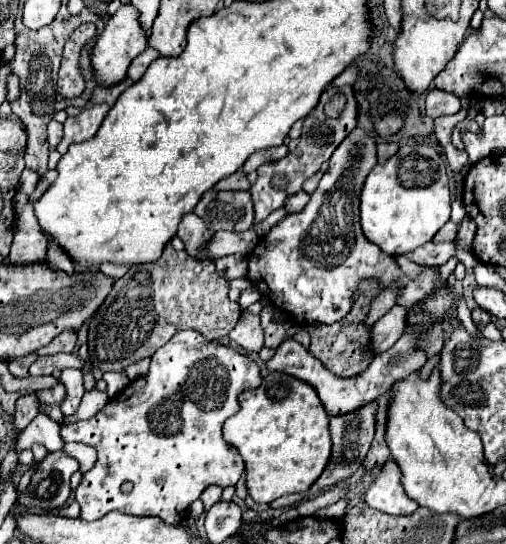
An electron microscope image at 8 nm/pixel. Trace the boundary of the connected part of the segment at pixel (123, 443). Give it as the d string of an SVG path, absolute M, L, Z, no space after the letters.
M183 330L179 332L177 336L173 336L165 346L161 346L153 356L151 356L151 366L149 366L149 372L143 376L143 378L137 378L133 382L129 382L115 398L111 398L105 408L95 414L93 418L89 420L75 420L75 422L69 422L69 424L63 424L61 426L61 438L63 442L83 442L83 444L89 444L97 450L97 462L95 466L83 474L81 478L81 484L77 486L75 490L75 500L81 504L81 518L85 520L97 520L97 518L103 518L105 514L113 512L113 510L119 510L123 514L133 514L133 516L157 516L161 518L165 524L169 526L177 526L181 524L185 518L187 518L187 510L189 510L189 504L193 504L205 488L217 484L221 488L227 488L227 486L235 486L237 480L241 478L243 474L243 462L241 462L241 456L237 454L237 450L233 450L231 446L227 446L227 442L223 440L223 422L237 414L239 410L239 402L237 402L237 396L243 392L243 390L253 390L261 384L261 374L259 374L259 366L245 354L233 350L231 346L223 346L223 344L217 344L217 342L211 342L207 340L203 334L195 332L195 330Z

